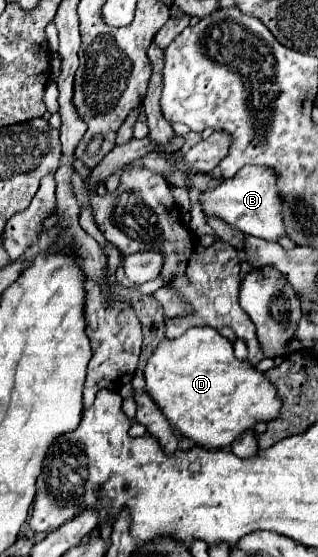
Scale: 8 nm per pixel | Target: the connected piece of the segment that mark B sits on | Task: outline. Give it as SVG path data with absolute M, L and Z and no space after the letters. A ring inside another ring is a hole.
M243 167L231 179L223 179L215 189L201 191L197 201L205 217L219 217L225 223L241 229L245 235L253 235L265 241L275 241L285 235L285 225L281 217L281 197L277 193L277 177L267 167Z

